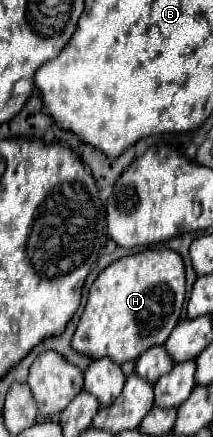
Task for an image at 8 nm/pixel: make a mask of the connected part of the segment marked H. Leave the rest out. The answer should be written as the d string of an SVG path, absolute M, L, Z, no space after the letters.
M147 250L137 252L109 264L93 282L87 298L85 312L73 334L73 350L91 358L111 358L117 364L137 360L147 348L165 344L171 330L177 326L185 300L185 266L175 250Z

